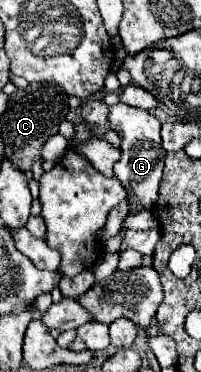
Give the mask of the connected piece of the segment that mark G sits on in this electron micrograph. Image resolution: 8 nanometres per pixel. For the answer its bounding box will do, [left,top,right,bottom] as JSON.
[108,104,166,208]

